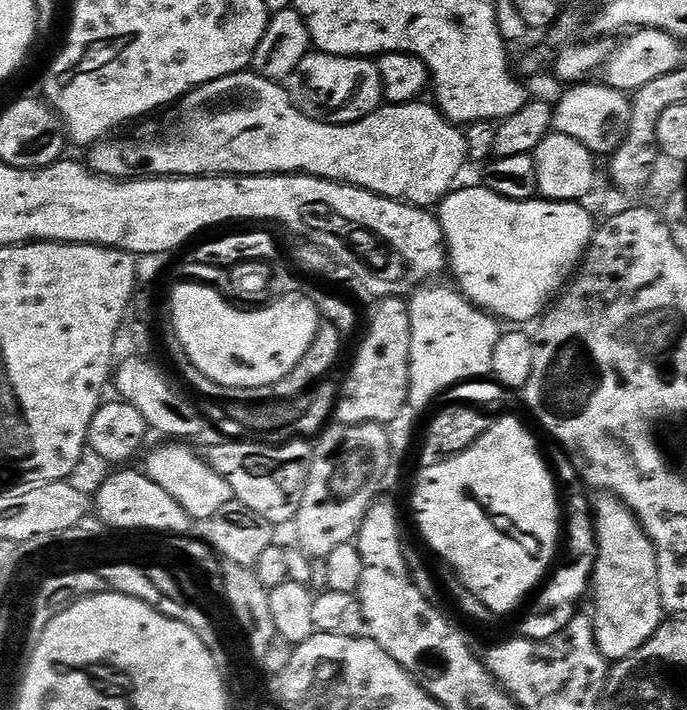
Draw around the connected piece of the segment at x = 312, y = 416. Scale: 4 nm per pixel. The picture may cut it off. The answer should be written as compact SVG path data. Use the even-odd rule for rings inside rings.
M325 378L315 385L314 390L306 391L301 396L289 400L270 400L258 404L208 402L205 403L206 406L203 405L202 415L211 427L213 424L214 427L221 428L228 438L312 438L329 427L336 410L337 399L337 381L335 384L332 378Z

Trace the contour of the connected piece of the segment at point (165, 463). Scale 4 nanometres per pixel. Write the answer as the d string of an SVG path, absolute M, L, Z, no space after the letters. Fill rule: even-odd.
M164 442L161 448L154 449L146 456L143 457L145 460L142 465L144 475L162 486L162 490L166 490L166 494L170 494L170 498L174 498L174 502L178 502L178 506L182 506L182 510L186 510L193 521L211 521L212 516L218 514L222 506L226 506L226 502L234 499L228 483L214 471L201 453L199 456L187 443Z

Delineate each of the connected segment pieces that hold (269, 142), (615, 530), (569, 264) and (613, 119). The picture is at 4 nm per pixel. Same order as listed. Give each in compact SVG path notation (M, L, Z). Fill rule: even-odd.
M245 70L235 72L229 76L218 78L214 82L199 84L197 88L192 89L185 96L179 97L175 106L167 109L166 115L170 119L165 122L164 129L161 132L148 132L145 136L128 136L125 140L116 140L117 138L105 138L99 144L91 145L87 149L88 160L87 167L91 168L97 176L110 176L113 180L122 180L132 178L137 175L139 168L145 168L149 177L153 176L286 176L289 174L307 174L317 176L323 180L335 180L337 184L352 184L356 188L365 188L368 192L375 192L377 196L385 196L391 200L403 200L405 204L415 204L418 208L431 209L439 205L445 199L444 196L452 188L452 183L460 176L464 164L469 163L467 152L467 138L457 125L451 120L445 120L439 107L431 103L413 102L410 104L388 104L381 106L372 112L366 118L362 118L353 124L327 124L321 120L311 120L298 106L293 102L291 94L283 83L275 80L268 80L265 76L258 75L254 70Z
M611 494L594 500L596 521L596 573L591 587L596 592L594 627L596 645L610 662L624 660L640 649L666 619L662 594L658 590L658 562L650 538L622 501Z
M537 198L492 202L496 204L448 203L439 205L438 219L444 231L450 272L452 268L459 291L476 307L501 321L513 320L516 326L524 326L527 320L535 321L545 311L549 301L573 279L592 243L592 216L580 202L557 204L554 200Z
M592 83L574 84L563 89L560 101L555 101L552 110L552 127L570 138L578 138L578 142L597 157L608 158L628 136L632 125L632 101L606 83Z

